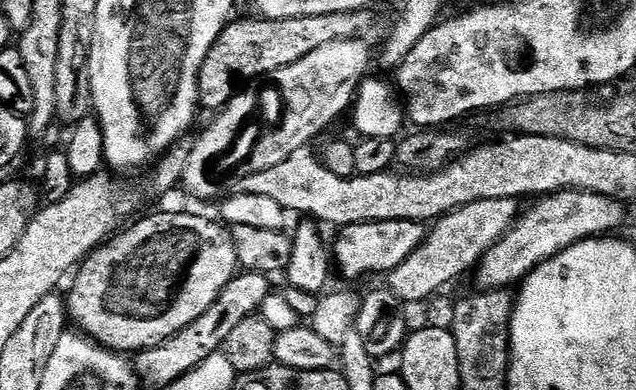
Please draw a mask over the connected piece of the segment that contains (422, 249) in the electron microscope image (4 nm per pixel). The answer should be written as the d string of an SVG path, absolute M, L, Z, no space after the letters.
M518 198L477 200L444 214L434 223L426 239L399 267L386 275L389 289L404 304L423 302L478 267L480 260L507 234L521 213Z

